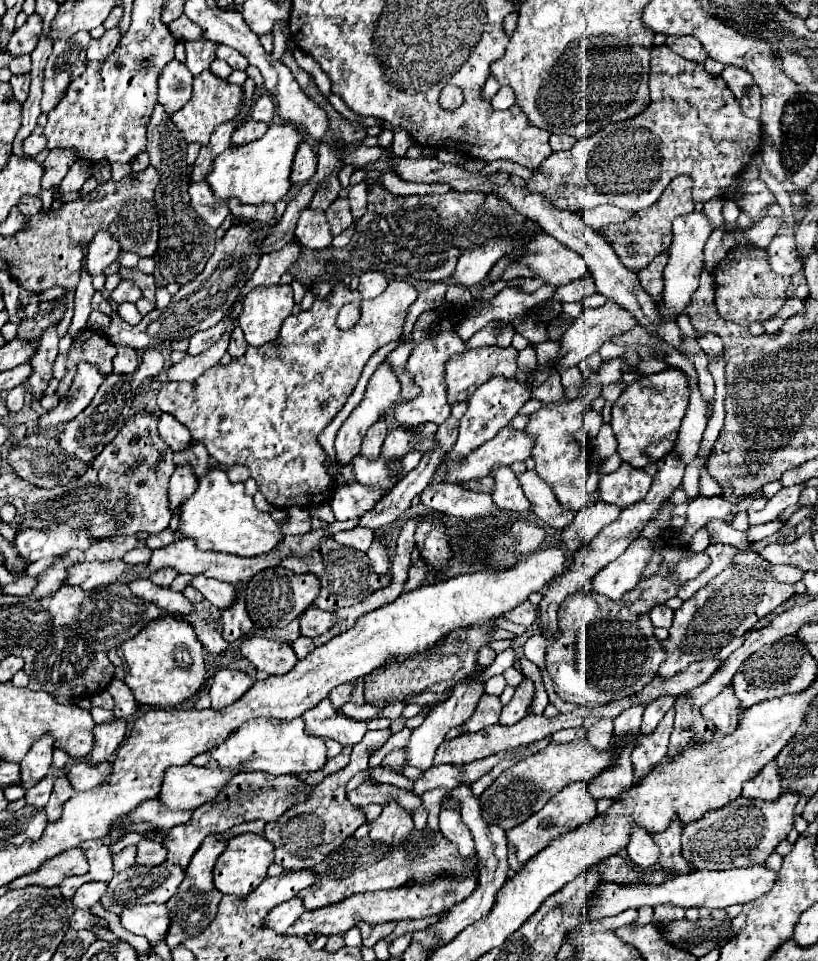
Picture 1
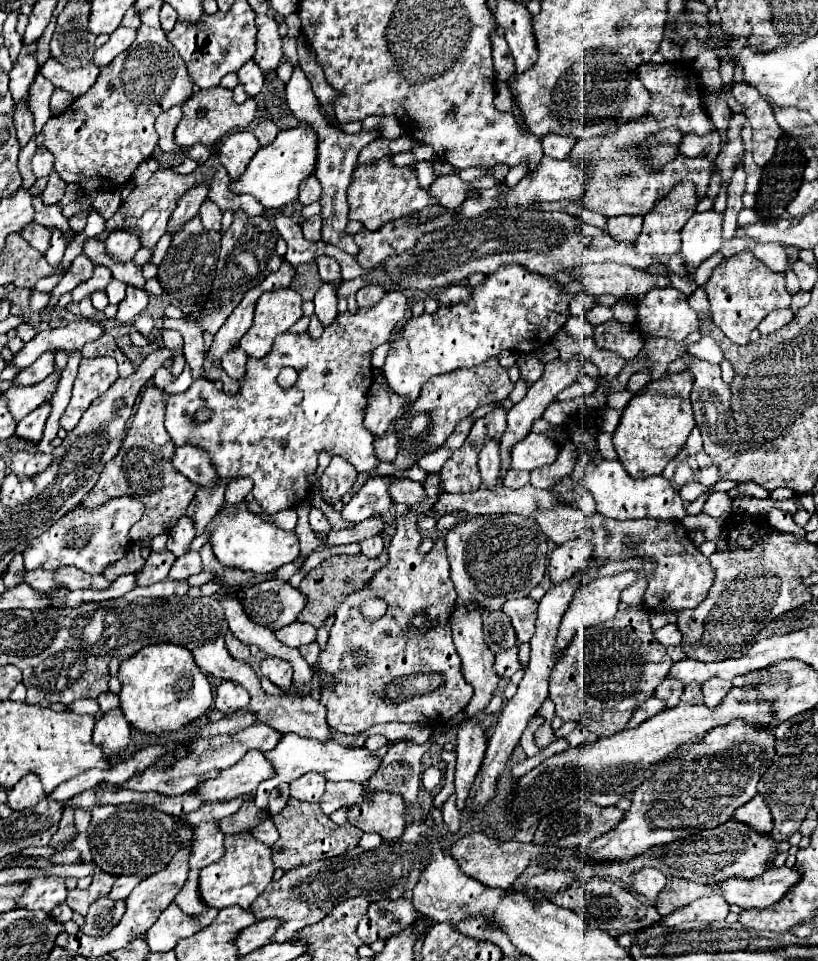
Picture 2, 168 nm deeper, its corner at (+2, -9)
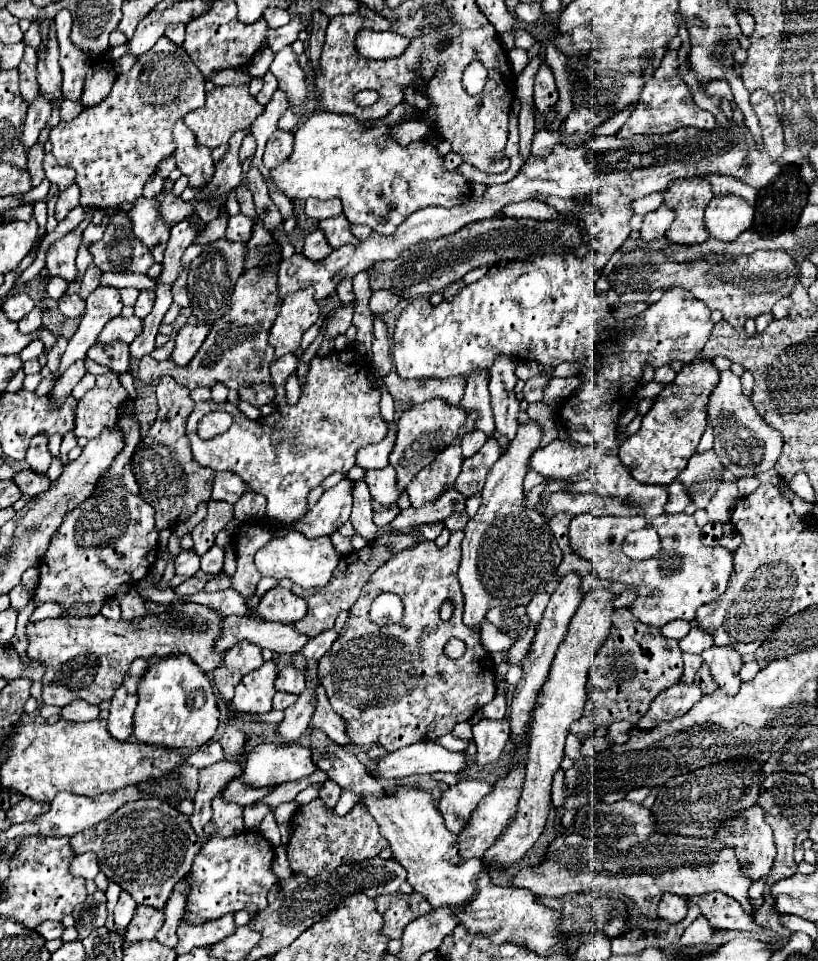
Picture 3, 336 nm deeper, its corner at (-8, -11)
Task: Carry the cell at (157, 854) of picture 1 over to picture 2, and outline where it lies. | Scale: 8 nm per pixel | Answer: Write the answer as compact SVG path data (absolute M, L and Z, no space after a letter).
M134 873L134 875L124 875L124 877L120 877L120 879L114 883L114 887L112 887L112 891L110 891L110 897L112 897L112 899L126 899L126 897L132 893L132 889L134 889L136 885L140 885L140 881L144 881L144 875L142 875L142 873Z

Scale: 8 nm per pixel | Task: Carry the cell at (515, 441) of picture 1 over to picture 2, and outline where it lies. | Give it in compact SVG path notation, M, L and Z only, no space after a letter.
M528 433L510 449L510 469L538 469L556 461L558 445L538 433Z

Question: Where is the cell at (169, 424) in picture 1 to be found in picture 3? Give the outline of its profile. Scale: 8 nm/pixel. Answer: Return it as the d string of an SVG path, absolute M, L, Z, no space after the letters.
M214 473L214 485L212 485L212 499L214 501L226 501L234 505L244 493L246 493L246 483L238 479L234 473Z

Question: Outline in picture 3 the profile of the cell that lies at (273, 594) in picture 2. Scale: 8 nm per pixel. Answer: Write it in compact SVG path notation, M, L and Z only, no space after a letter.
M282 587L270 589L256 607L256 615L260 619L278 623L296 623L306 615L306 611L308 611L306 601Z

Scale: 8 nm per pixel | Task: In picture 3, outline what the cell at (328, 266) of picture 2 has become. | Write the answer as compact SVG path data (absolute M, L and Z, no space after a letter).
M344 279L342 285L338 285L338 297L342 303L352 303L354 301L354 293L352 293L352 279Z

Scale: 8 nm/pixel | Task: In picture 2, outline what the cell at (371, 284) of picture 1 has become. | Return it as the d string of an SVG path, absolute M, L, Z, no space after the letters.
M364 285L358 293L356 293L356 301L360 307L374 307L382 297L384 297L384 287L380 285Z

